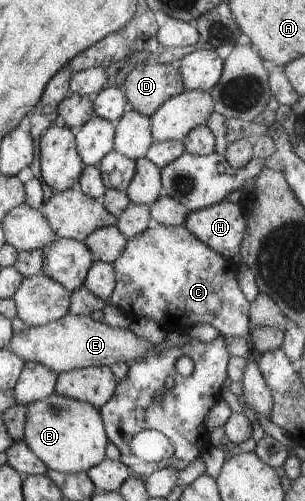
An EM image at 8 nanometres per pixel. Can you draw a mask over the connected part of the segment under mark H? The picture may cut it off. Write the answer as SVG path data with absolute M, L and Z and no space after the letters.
M226 200L198 211L190 211L185 227L206 246L237 261L247 227L243 203Z

